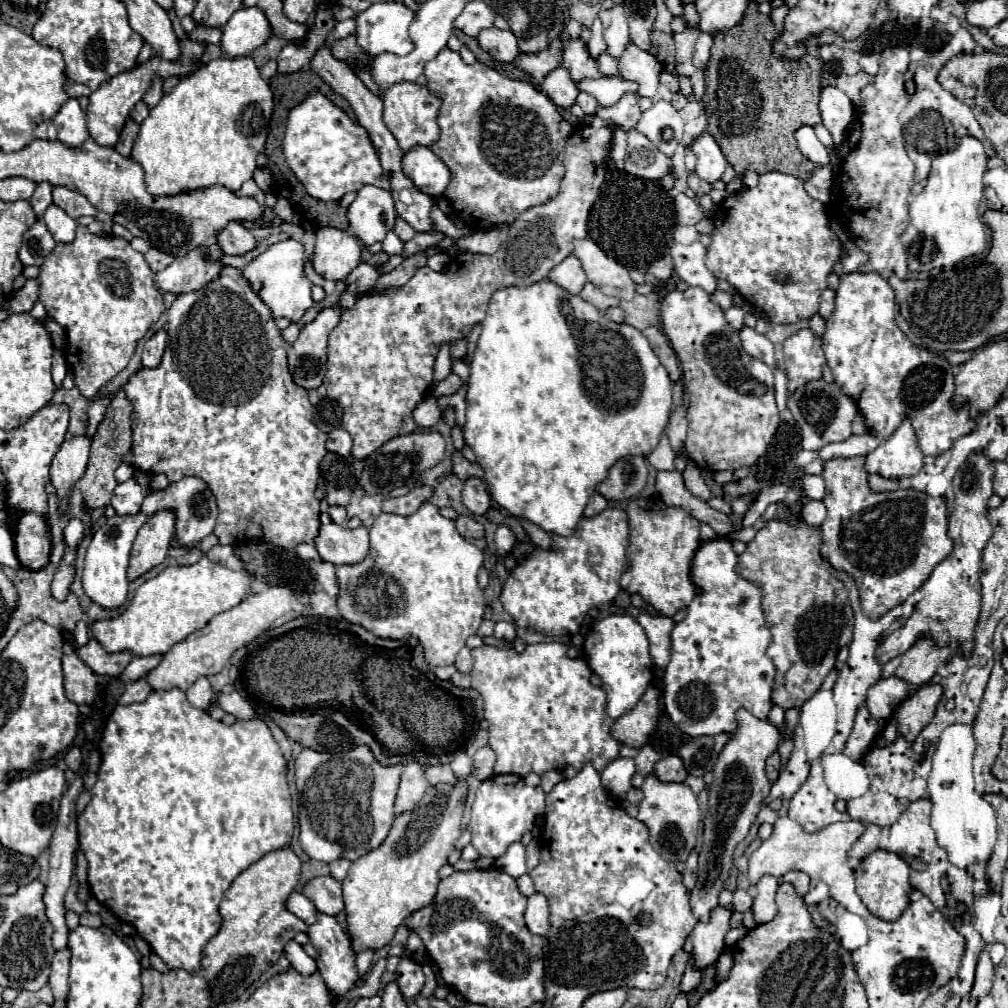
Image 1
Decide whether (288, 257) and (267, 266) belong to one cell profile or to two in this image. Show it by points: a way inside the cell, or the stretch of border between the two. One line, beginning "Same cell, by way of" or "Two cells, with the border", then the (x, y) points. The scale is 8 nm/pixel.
Same cell, by way of (276, 257)

